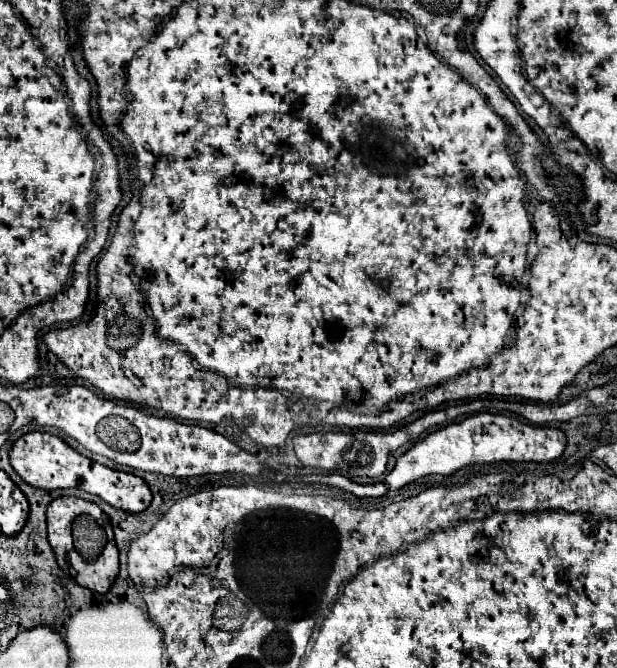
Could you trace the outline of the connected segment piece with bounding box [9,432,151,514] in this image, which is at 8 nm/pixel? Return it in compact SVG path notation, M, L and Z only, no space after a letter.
M29 432L13 444L9 456L11 456L11 466L17 470L17 474L35 488L41 488L41 490L81 488L89 494L99 496L113 508L125 510L129 514L139 514L147 510L147 506L151 504L151 490L139 476L127 474L121 470L111 470L107 466L91 462L89 458L69 448L59 436L43 434L43 432Z

